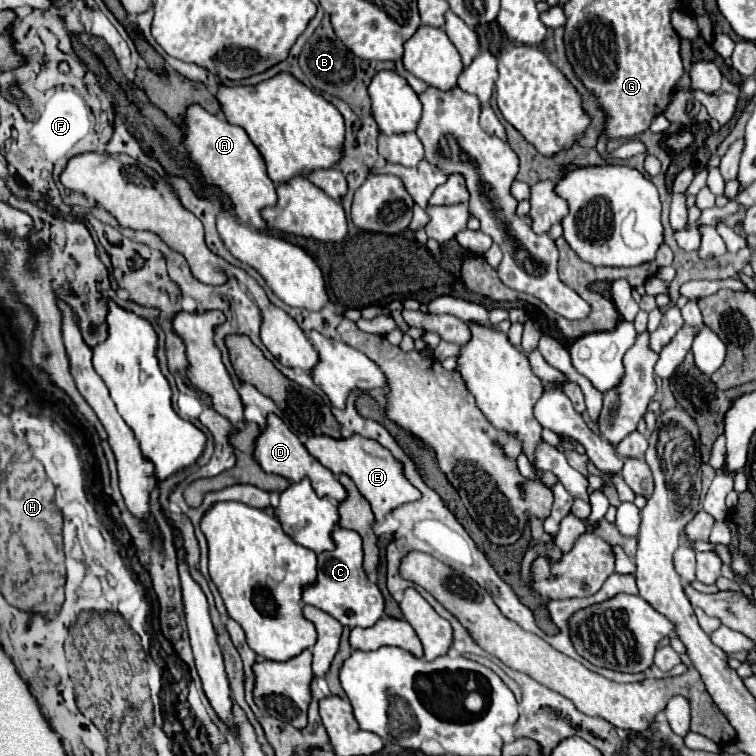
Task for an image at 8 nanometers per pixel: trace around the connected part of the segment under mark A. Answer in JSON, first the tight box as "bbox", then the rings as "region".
{"bbox":[181,105,275,229],"region":[[[189,105],[183,119],[183,139],[181,139],[185,151],[189,153],[191,163],[197,165],[197,171],[205,185],[215,185],[231,203],[233,213],[239,217],[241,223],[255,227],[255,229],[267,229],[265,221],[261,219],[259,211],[263,207],[275,205],[275,185],[267,177],[265,163],[247,137],[247,133],[239,125],[227,123],[223,117],[213,115],[205,111],[199,105]]]}

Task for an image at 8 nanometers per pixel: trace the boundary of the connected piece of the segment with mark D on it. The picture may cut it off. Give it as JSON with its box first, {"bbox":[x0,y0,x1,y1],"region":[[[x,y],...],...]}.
{"bbox":[253,413,347,503],"region":[[[273,413],[267,415],[267,427],[261,429],[261,433],[255,439],[253,457],[263,467],[265,473],[275,473],[275,475],[281,475],[281,477],[285,477],[289,481],[301,481],[303,477],[309,477],[311,487],[315,487],[315,493],[319,497],[329,497],[329,499],[333,499],[337,503],[347,497],[347,493],[345,493],[343,485],[337,481],[337,477],[329,469],[325,469],[315,457],[311,457],[307,453],[307,449],[303,447],[303,443],[297,439],[297,435],[291,433],[289,427]]]}

